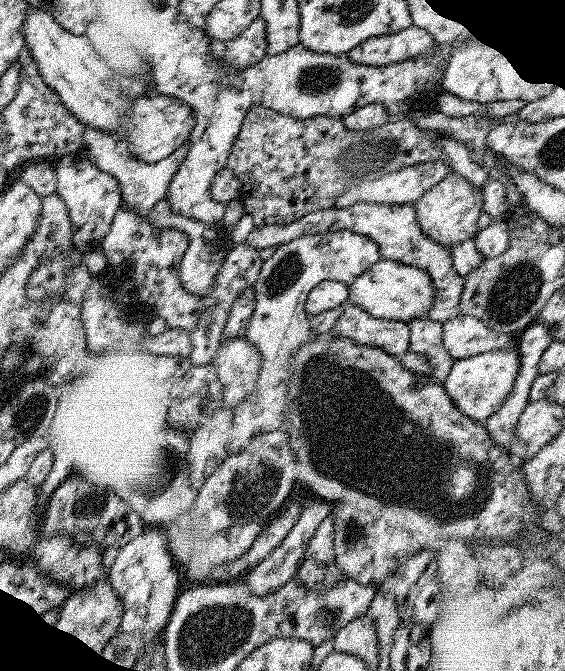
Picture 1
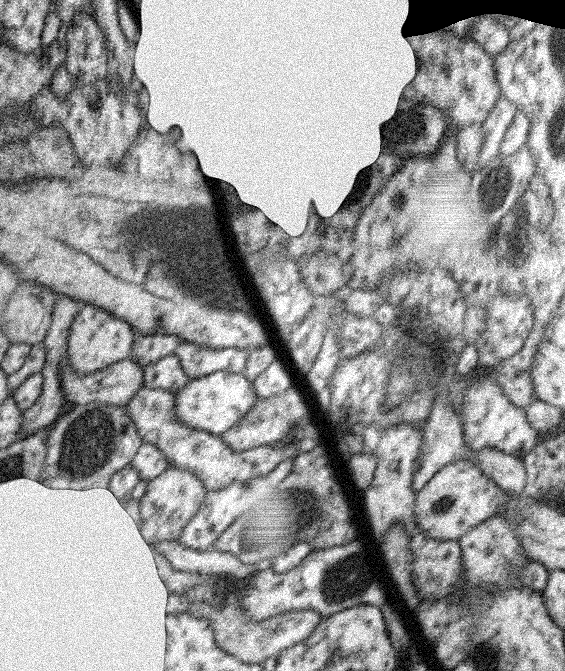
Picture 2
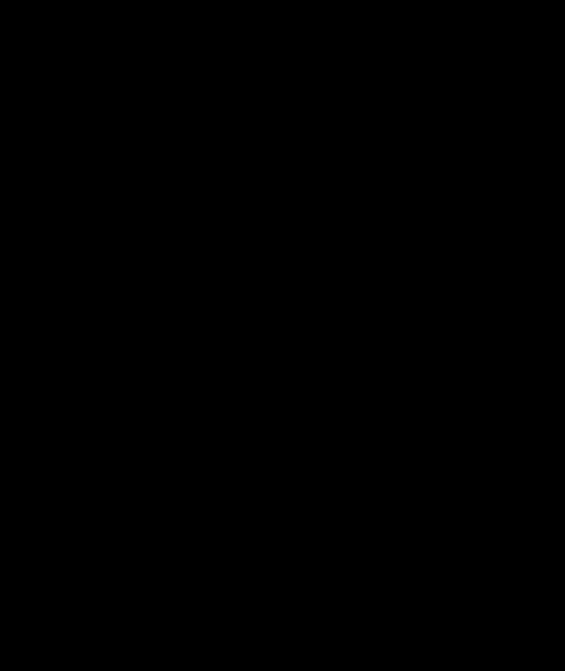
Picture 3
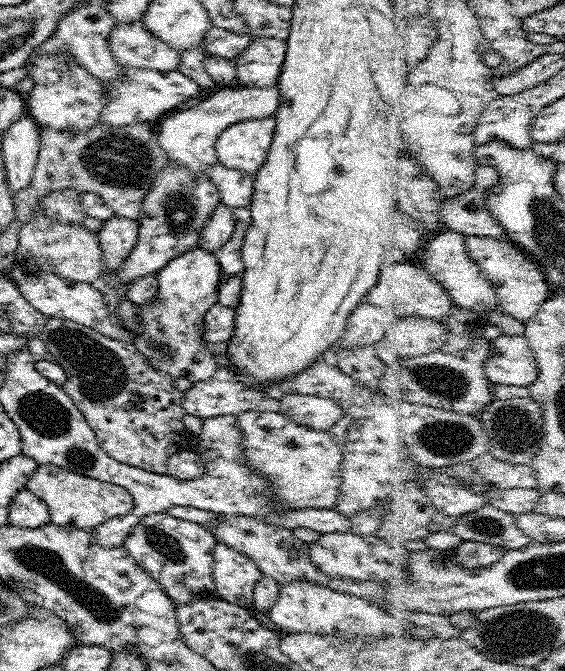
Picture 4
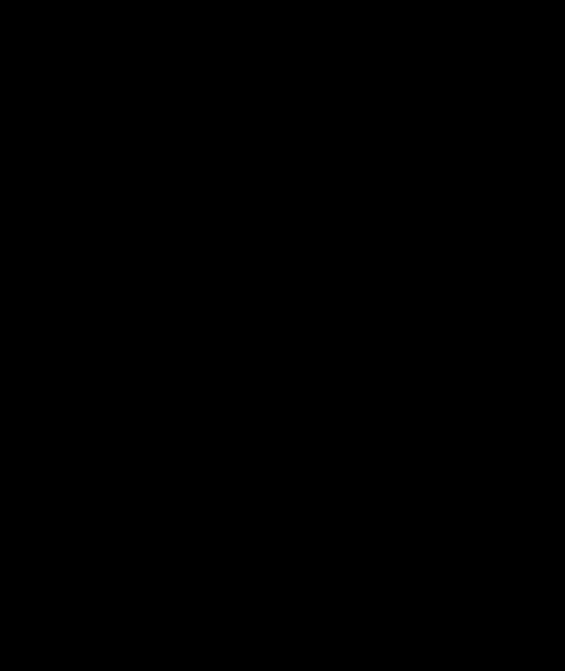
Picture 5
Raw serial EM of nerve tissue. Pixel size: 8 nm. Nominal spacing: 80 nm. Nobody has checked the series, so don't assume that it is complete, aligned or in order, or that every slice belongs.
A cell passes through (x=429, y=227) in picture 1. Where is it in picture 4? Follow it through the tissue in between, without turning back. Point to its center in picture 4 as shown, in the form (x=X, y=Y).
(x=66, y=251)

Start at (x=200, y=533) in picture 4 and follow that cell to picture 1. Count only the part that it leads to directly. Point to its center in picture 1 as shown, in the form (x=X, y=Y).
(x=154, y=128)

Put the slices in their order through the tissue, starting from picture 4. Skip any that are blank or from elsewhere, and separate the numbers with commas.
4, 2, 1

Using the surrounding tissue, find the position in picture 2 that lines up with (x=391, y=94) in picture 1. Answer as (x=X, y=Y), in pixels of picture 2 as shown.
(x=267, y=589)

